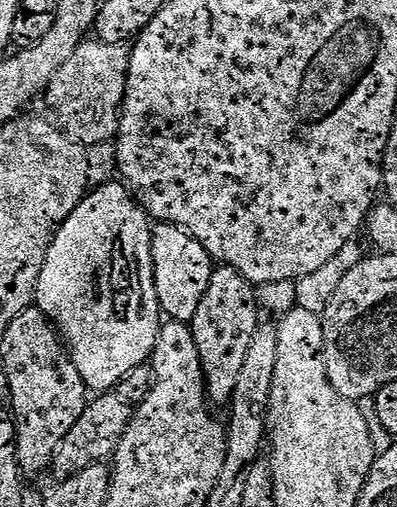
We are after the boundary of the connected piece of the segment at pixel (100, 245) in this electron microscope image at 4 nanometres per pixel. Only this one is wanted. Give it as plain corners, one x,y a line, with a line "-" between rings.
119,181
112,182
109,186
100,186
84,195
84,199
78,204
78,208
74,208
74,212
60,226
60,231
54,236
54,240
50,244
50,248
46,252
46,260
42,264
42,272
38,276
38,284
36,285
36,297
34,305
41,310
45,316
52,321
52,325
56,327
70,357
74,368
78,368
78,372
82,376
85,387
92,392
112,392
117,388
116,385
123,380
127,374
132,374
140,365
147,363
152,356
152,349
156,346
156,338
160,334
162,325
162,311
160,301
156,295
154,288
154,268
152,267
152,226
150,219
144,212
144,207
136,201
135,197
130,193
127,185
121,184

